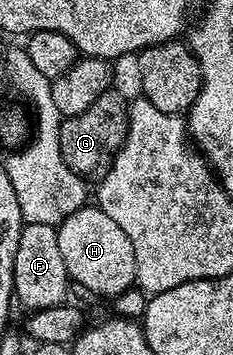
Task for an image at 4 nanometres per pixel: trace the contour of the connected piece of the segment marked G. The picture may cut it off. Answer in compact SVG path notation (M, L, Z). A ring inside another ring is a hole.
M109 89L87 108L87 112L65 118L59 132L63 160L86 180L100 180L109 170L113 157L121 150L129 127L129 102L116 89Z

